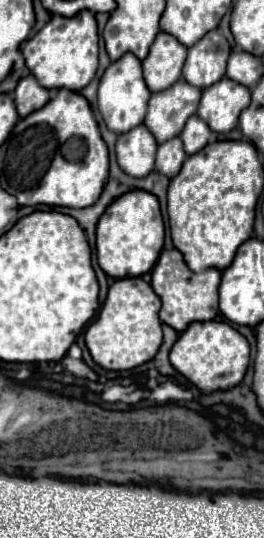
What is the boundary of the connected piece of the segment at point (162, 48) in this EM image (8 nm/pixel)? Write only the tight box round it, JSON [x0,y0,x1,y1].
[143,31,187,93]

